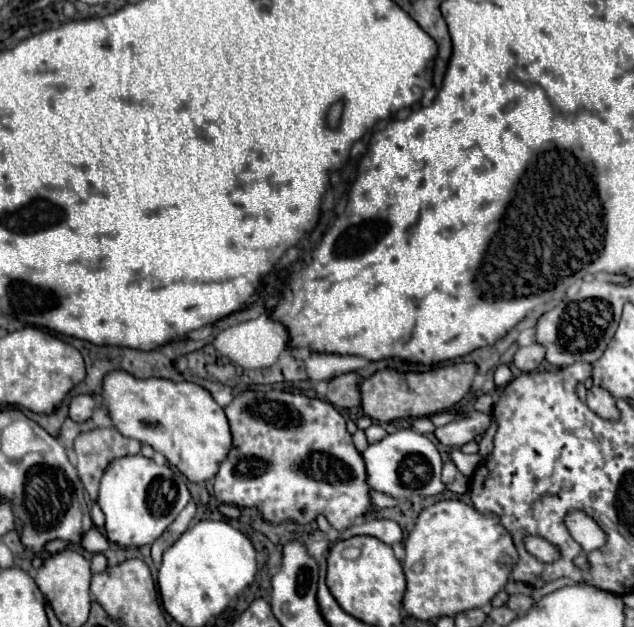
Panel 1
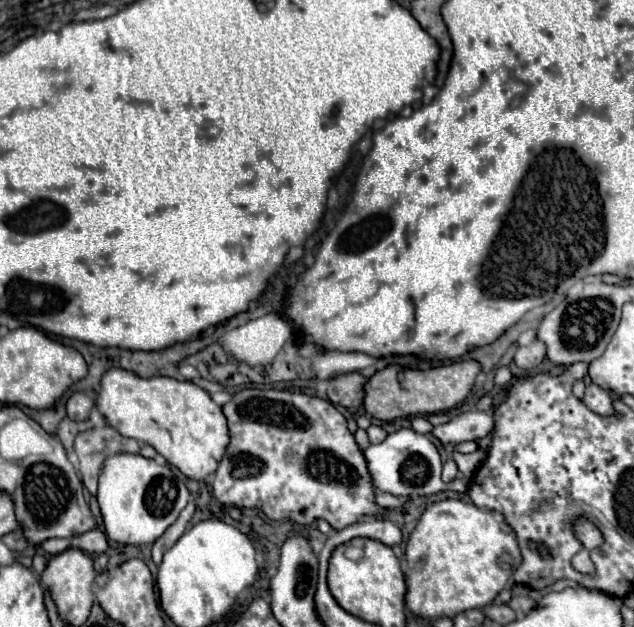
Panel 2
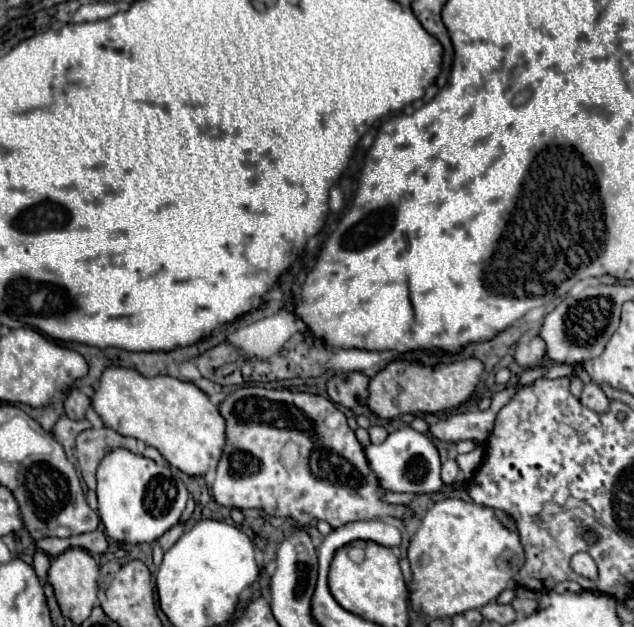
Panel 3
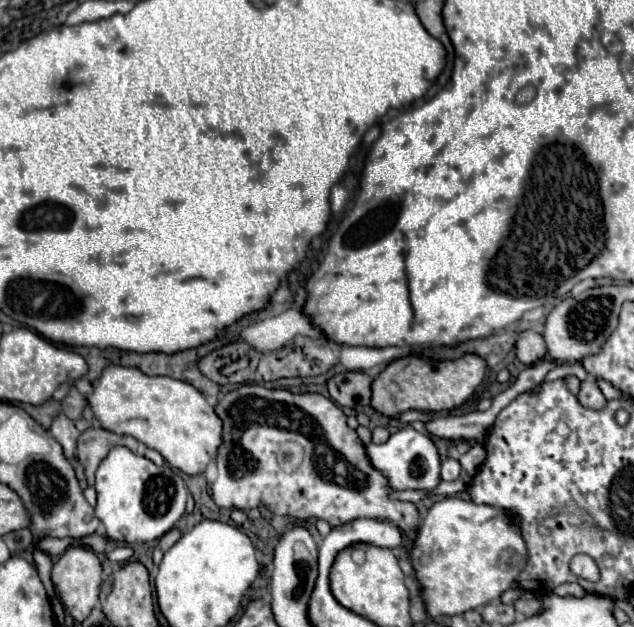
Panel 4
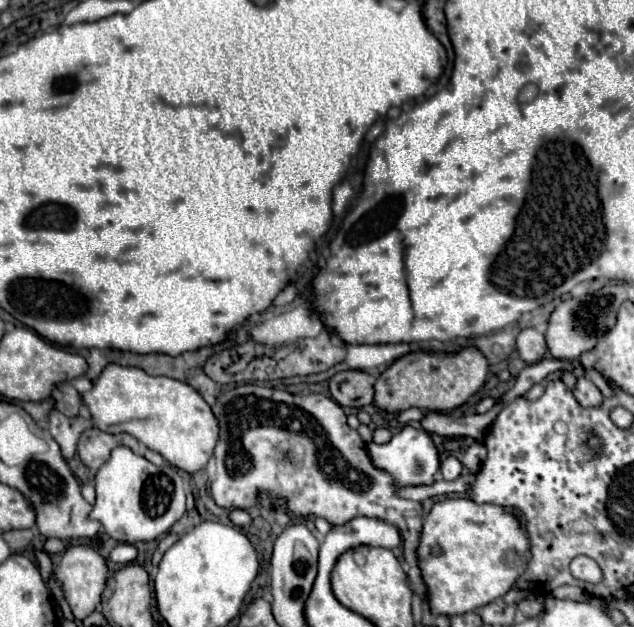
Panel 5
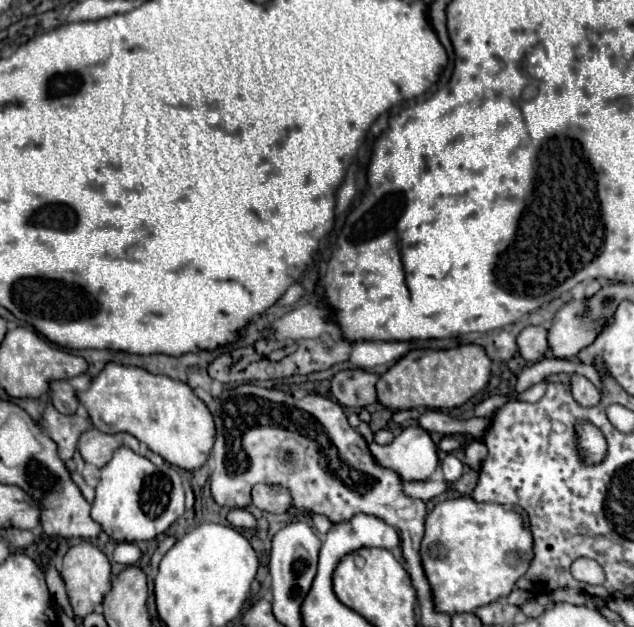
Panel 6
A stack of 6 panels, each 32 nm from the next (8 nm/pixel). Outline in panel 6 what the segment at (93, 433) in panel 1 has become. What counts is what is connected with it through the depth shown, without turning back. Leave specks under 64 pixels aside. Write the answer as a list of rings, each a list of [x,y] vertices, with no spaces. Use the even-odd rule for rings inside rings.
[[[96,428],[86,430],[80,436],[80,442],[78,442],[78,450],[80,450],[84,462],[92,464],[96,468],[104,466],[112,458],[112,452],[120,446],[130,446],[130,450],[138,452],[140,442],[132,434],[126,434],[126,432],[122,432],[122,434],[104,434]]]

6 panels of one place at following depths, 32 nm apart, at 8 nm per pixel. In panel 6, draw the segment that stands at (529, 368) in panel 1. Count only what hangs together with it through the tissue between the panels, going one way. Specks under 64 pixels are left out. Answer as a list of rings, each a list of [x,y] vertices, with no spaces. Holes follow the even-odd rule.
[[[528,326],[518,334],[518,350],[526,362],[538,362],[548,350],[546,330],[540,326]]]

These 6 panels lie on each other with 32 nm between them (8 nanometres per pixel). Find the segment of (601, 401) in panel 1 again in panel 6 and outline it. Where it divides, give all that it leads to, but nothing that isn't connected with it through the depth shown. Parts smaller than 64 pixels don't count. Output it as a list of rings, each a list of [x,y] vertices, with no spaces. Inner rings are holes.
[[[580,374],[572,376],[572,396],[580,406],[596,406],[602,400],[600,390]]]

